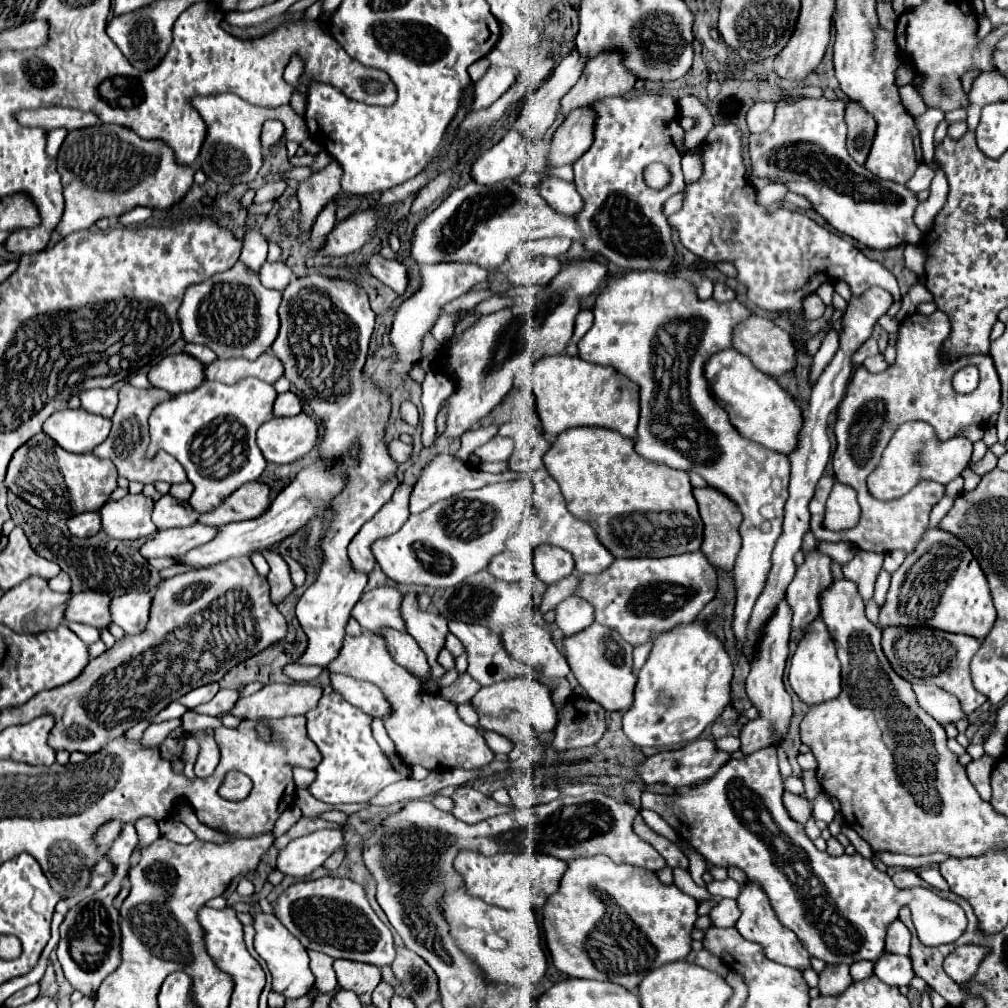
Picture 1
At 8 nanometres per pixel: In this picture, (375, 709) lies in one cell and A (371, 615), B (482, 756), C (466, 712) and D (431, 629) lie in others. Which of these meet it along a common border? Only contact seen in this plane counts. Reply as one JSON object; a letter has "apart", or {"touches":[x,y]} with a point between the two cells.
{"A":"apart","B":{"touches":[373,684]},"C":"apart","D":"apart"}

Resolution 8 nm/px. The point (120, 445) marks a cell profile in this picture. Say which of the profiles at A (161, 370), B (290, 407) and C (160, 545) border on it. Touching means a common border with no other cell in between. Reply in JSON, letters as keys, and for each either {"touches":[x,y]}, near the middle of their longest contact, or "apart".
{"A":{"touches":[162,389]},"B":"apart","C":"apart"}

